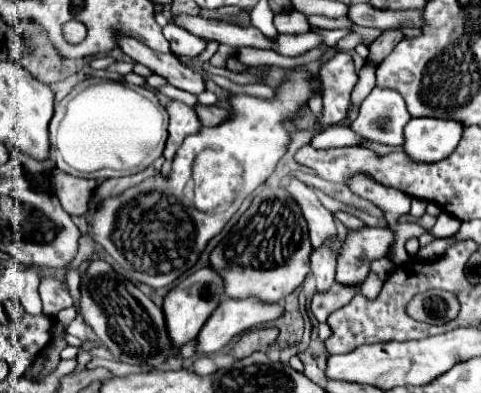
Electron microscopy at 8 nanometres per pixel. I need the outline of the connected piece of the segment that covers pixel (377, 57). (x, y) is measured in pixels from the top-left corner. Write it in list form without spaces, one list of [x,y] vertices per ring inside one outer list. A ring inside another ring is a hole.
[[[389,29],[389,31],[385,31],[381,37],[377,37],[371,45],[369,45],[369,57],[367,57],[367,61],[373,65],[375,63],[375,67],[395,49],[395,45],[399,43],[403,39],[403,35],[401,35],[401,31],[397,31],[397,29]]]

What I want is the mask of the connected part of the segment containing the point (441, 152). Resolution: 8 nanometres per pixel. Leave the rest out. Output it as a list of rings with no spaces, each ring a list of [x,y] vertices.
[[[421,117],[405,125],[403,151],[415,163],[437,163],[455,151],[463,125],[451,119]]]

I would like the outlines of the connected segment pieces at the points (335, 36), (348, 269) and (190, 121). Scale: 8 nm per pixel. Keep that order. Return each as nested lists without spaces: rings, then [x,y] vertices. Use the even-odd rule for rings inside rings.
[[[311,25],[311,31],[317,33],[321,37],[321,43],[327,45],[327,47],[335,47],[337,41],[349,33],[349,29],[337,29],[337,31],[329,31],[329,29],[321,29],[321,27],[313,27]]]
[[[359,227],[349,229],[345,241],[341,243],[341,253],[337,257],[339,283],[361,283],[371,271],[371,263],[385,257],[389,245],[393,243],[393,233],[385,227]]]
[[[172,100],[165,109],[169,113],[169,139],[165,145],[163,157],[167,161],[173,161],[179,145],[187,135],[193,135],[201,129],[201,123],[193,109],[181,101]]]

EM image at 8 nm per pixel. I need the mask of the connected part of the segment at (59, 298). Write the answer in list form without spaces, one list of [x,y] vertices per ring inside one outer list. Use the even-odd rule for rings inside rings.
[[[53,277],[43,279],[39,285],[39,293],[41,293],[41,301],[43,301],[43,313],[51,319],[55,319],[61,309],[73,305],[69,291],[65,291],[61,287],[59,279],[53,279]]]

